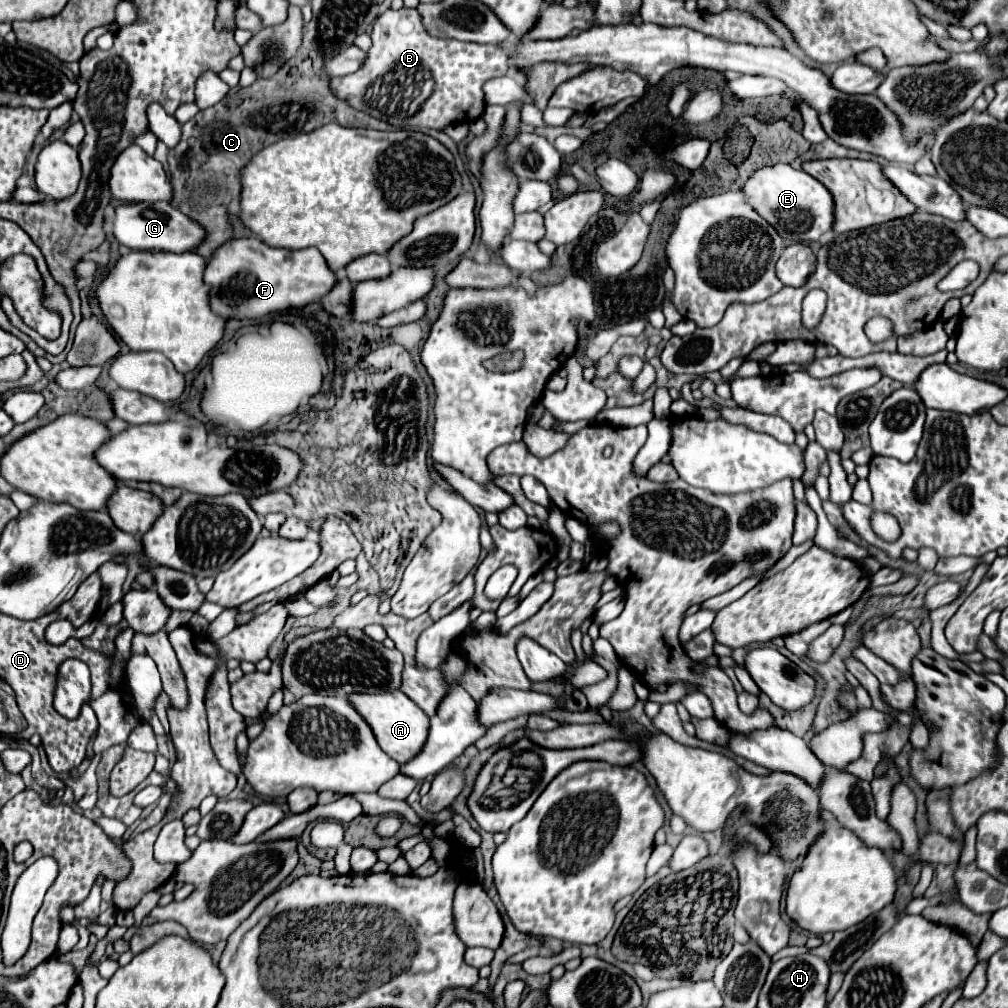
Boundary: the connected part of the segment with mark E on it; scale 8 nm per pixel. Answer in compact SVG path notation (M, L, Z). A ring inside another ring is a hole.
M778 163L756 171L744 185L744 193L752 207L778 229L778 233L790 241L818 241L834 227L834 197L806 171L792 165Z

